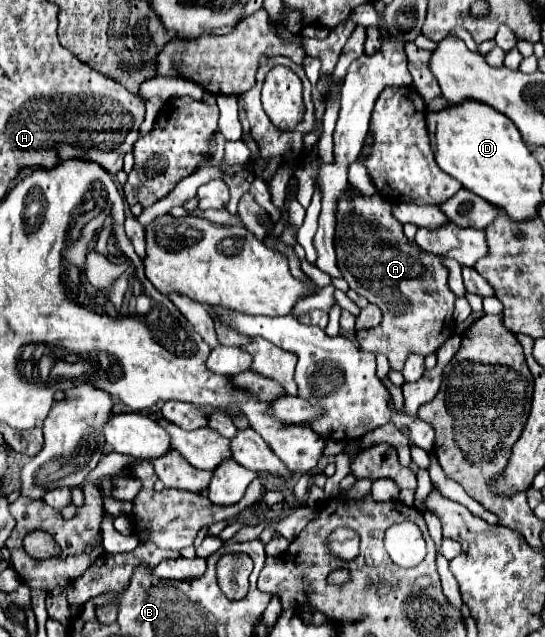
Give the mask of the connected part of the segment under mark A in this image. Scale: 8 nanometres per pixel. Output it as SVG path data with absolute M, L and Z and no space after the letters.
M343 196L337 218L337 260L343 278L351 290L365 296L383 310L383 320L375 328L357 330L357 342L363 350L385 354L393 370L402 371L409 352L423 356L437 352L451 338L455 320L455 294L447 284L447 268L437 256L423 252L409 242L391 214L391 204L381 196Z

